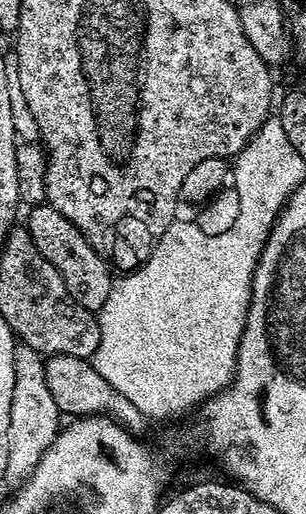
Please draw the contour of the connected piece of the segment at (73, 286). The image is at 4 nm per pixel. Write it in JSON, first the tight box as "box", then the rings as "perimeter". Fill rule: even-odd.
{"box":[24,205,116,311],"perimeter":[[[48,205],[41,206],[32,208],[24,223],[25,230],[29,231],[32,237],[32,245],[36,245],[40,257],[44,257],[44,261],[48,261],[52,269],[60,273],[68,293],[77,303],[84,305],[84,309],[89,311],[101,311],[104,301],[108,301],[108,293],[116,282],[115,276],[110,276],[110,264],[100,253],[96,253],[96,249],[92,249],[88,237],[84,237],[84,233],[80,233],[80,229],[76,229],[76,225],[72,225],[72,221],[64,217],[64,213]]]}

